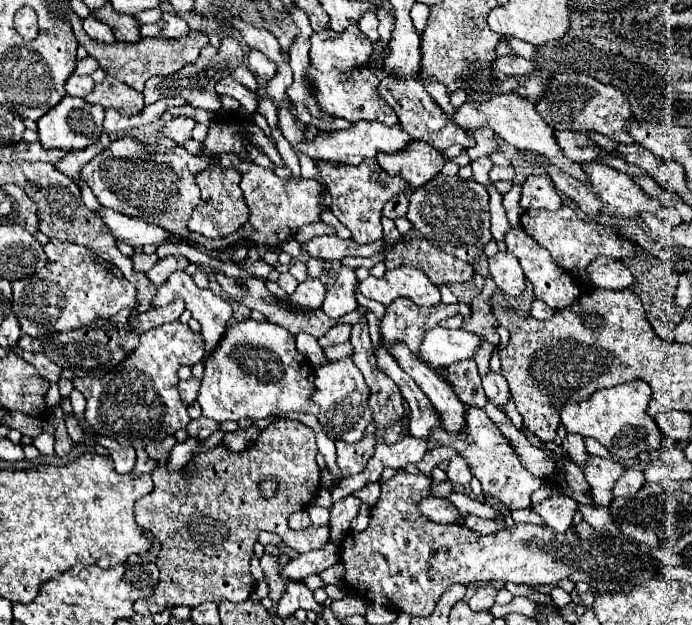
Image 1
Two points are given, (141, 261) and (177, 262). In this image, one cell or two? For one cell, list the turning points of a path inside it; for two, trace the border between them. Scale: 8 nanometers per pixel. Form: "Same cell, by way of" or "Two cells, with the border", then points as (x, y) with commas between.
Two cells, with the border (146, 274), (147, 271), (150, 271), (150, 268), (153, 268), (155, 266), (155, 263), (158, 261), (158, 259)

